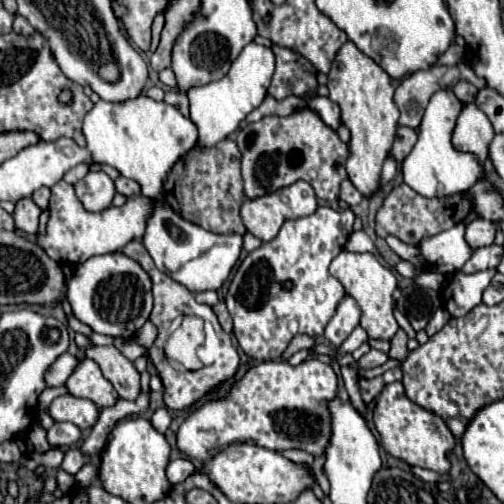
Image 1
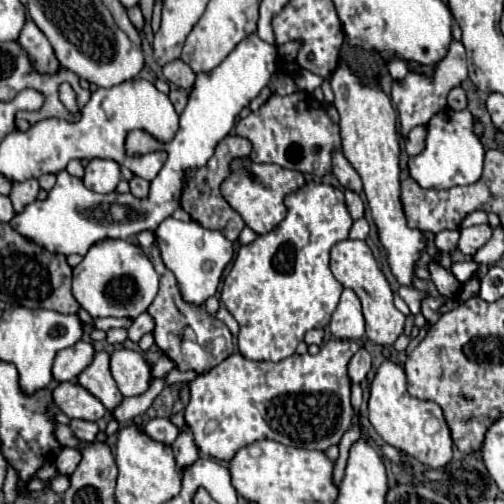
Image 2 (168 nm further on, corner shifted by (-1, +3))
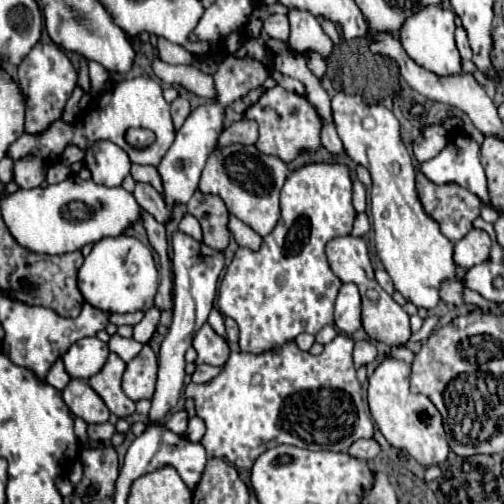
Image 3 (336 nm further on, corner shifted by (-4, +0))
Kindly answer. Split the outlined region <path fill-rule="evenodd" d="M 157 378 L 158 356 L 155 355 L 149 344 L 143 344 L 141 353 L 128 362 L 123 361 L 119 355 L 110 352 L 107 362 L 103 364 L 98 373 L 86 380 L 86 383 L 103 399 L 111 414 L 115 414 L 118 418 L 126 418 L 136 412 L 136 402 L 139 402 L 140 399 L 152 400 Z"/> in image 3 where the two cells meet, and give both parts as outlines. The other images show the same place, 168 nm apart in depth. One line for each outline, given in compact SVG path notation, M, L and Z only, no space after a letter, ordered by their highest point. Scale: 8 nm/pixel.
M143 344L141 353L126 362L121 388L133 402L139 402L140 399L152 400L157 378L158 356L149 344Z
M113 352L107 356L103 367L86 383L103 399L111 414L126 418L136 412L136 402L129 399L121 388L126 362Z

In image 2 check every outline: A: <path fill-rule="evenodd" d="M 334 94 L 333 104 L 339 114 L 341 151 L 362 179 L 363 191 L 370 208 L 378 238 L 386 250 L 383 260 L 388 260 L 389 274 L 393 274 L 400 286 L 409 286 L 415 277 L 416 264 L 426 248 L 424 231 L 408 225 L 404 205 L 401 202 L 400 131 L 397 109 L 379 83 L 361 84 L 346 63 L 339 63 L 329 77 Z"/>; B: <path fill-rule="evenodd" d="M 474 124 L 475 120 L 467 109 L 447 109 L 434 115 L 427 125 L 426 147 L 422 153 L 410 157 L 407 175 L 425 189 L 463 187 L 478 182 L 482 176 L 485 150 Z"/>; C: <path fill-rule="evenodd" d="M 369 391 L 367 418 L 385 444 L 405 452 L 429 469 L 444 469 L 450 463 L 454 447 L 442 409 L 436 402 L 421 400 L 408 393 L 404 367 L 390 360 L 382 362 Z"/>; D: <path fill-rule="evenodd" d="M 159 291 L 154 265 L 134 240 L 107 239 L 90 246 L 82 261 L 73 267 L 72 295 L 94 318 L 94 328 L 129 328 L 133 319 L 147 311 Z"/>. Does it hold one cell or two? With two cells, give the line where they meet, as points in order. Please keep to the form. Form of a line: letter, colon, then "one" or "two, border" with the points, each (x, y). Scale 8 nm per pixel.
A: one
B: one
C: one
D: two, border (133, 318), (104, 316), (94, 319)

